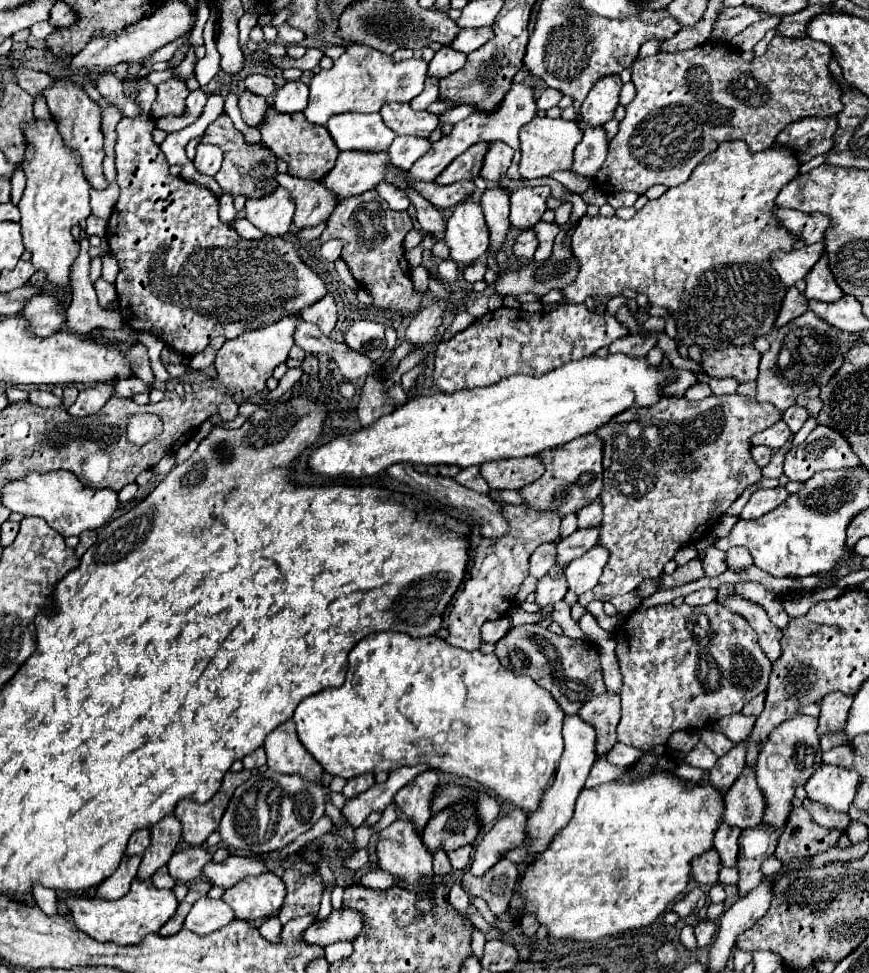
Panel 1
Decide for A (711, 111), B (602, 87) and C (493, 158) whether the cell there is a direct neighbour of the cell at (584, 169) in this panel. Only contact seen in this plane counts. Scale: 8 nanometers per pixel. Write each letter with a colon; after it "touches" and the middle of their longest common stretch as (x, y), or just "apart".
A: touches (603, 162)
B: touches (586, 123)
C: apart

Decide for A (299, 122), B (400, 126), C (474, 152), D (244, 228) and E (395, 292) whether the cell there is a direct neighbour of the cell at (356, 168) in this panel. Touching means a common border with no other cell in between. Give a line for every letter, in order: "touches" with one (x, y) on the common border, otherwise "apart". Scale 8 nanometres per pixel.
A: touches (331, 168)
B: apart
C: apart
D: apart
E: touches (357, 194)

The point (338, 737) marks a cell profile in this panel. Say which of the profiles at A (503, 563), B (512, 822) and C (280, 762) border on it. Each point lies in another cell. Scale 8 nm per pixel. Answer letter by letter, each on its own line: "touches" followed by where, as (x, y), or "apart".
A: touches (460, 647)
B: touches (521, 809)
C: touches (305, 747)

